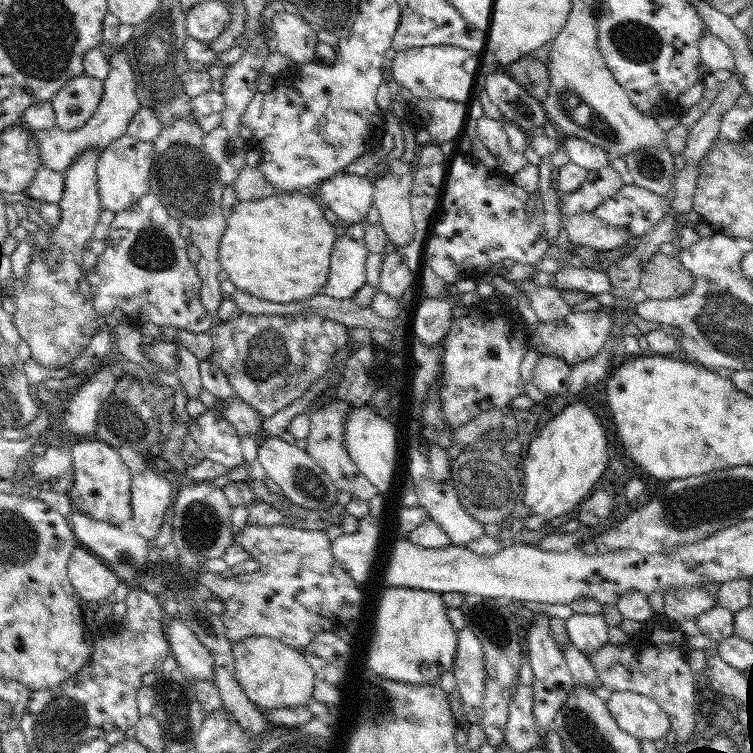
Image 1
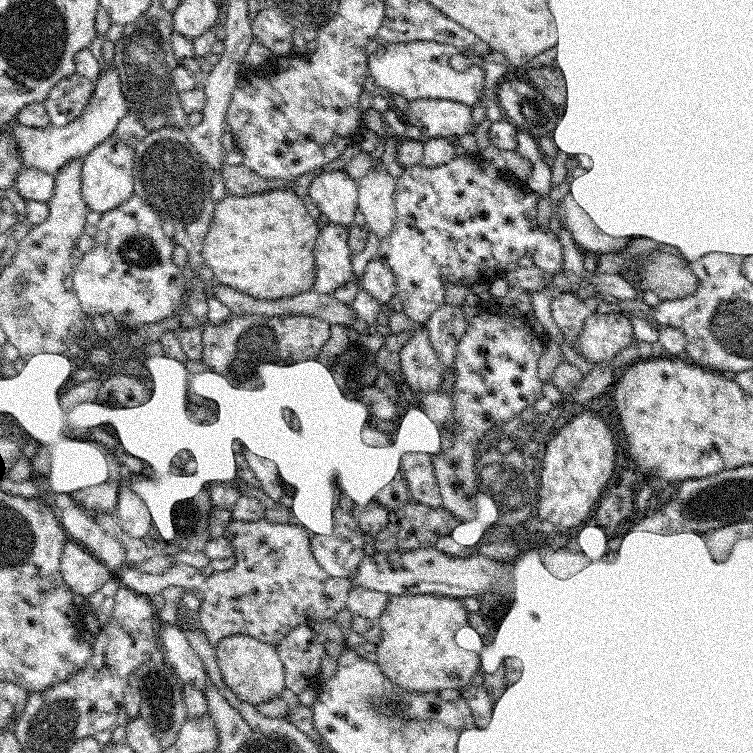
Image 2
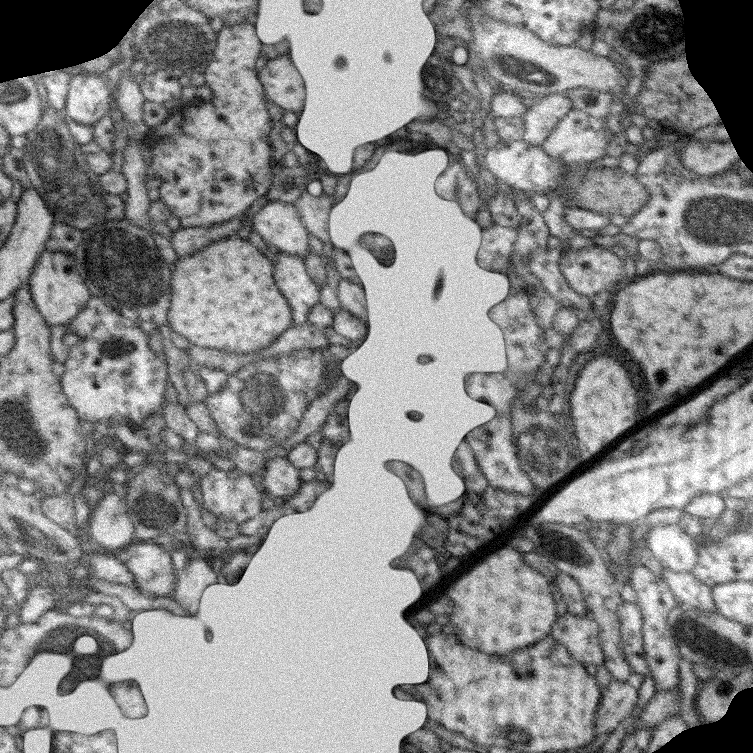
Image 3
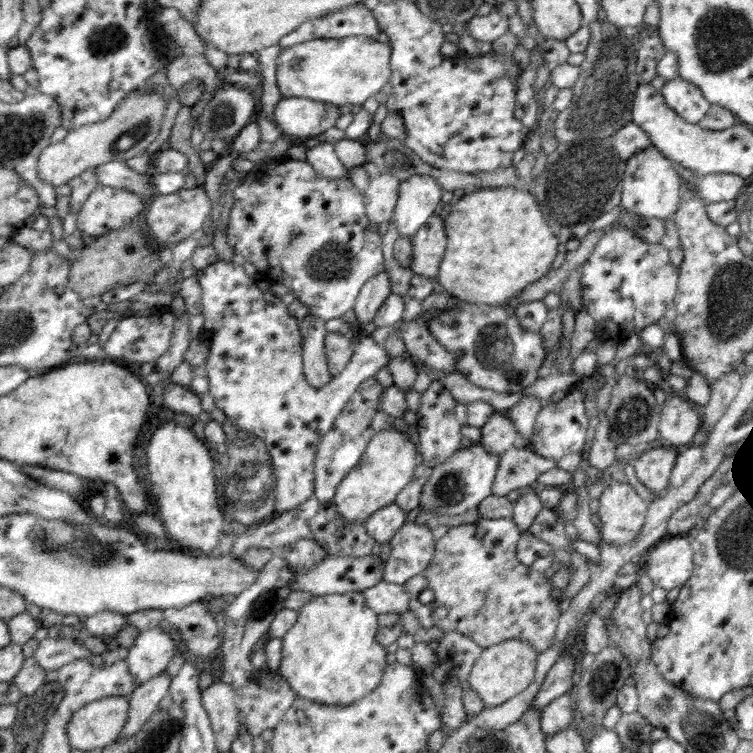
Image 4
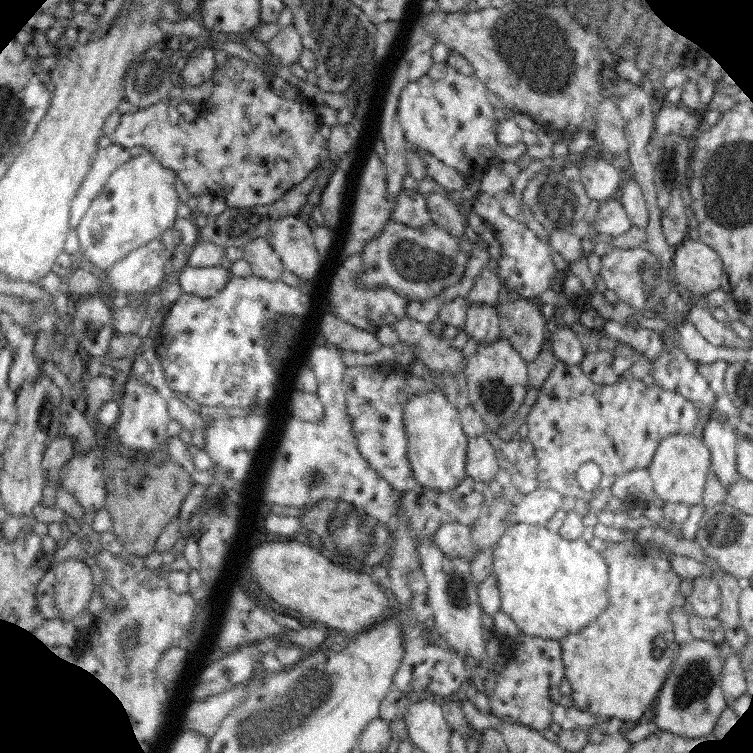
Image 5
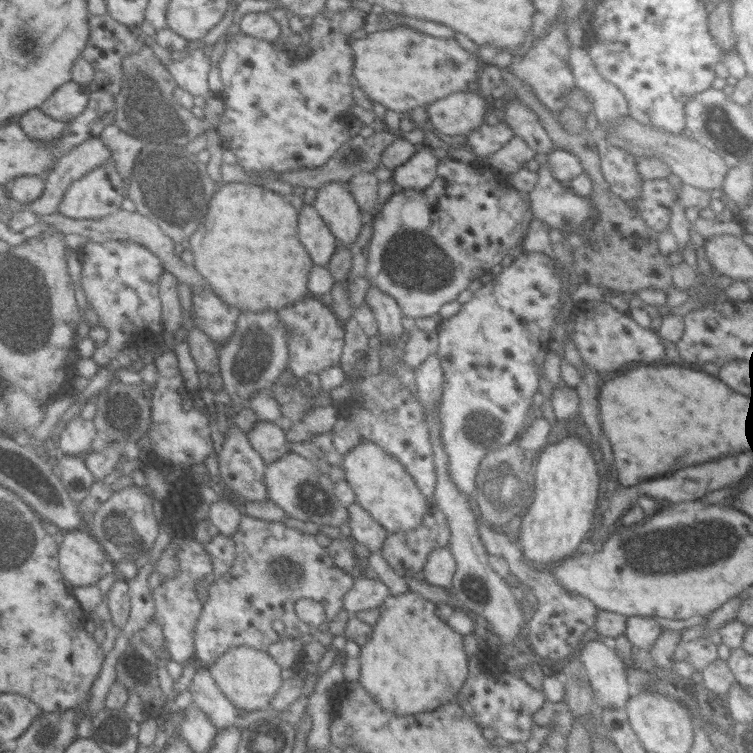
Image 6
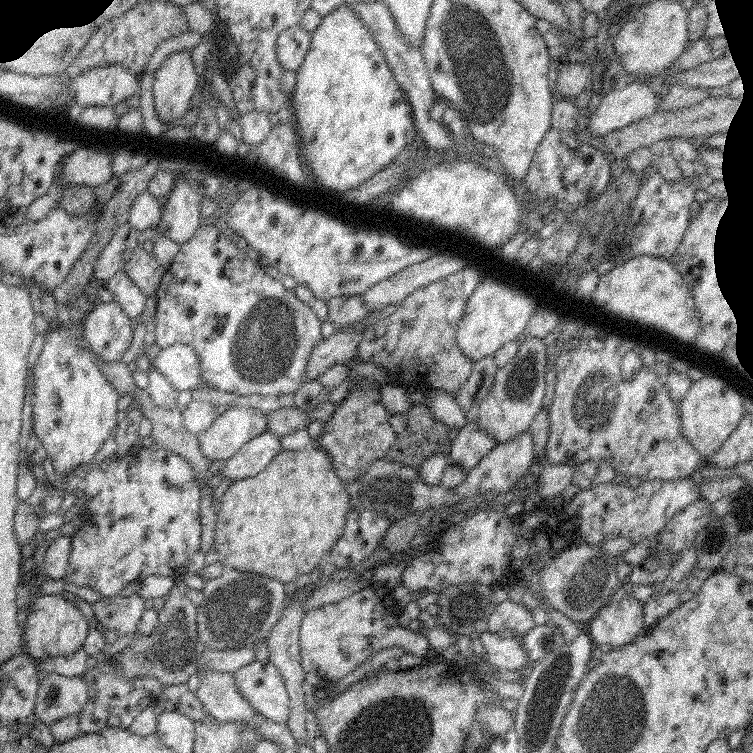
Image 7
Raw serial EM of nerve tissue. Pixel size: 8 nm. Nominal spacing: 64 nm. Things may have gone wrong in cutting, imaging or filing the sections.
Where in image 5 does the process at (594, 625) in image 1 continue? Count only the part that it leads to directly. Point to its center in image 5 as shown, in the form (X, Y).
(426, 723)

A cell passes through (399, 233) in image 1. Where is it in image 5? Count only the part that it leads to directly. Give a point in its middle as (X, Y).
(258, 254)

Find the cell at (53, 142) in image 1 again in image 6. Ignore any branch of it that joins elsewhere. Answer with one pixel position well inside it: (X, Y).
(8, 153)

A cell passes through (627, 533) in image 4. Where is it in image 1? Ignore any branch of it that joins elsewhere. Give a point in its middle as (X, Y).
(152, 494)

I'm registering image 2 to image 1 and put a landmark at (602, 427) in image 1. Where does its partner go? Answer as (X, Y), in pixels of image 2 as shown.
(615, 430)

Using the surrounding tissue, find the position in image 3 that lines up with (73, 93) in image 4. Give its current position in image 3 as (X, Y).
(570, 12)

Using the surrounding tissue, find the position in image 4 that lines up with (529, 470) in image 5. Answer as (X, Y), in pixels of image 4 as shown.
(408, 566)

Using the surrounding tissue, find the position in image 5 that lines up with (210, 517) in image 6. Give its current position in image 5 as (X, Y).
(579, 337)

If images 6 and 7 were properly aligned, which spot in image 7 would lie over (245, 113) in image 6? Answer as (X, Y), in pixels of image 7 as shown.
(149, 552)

